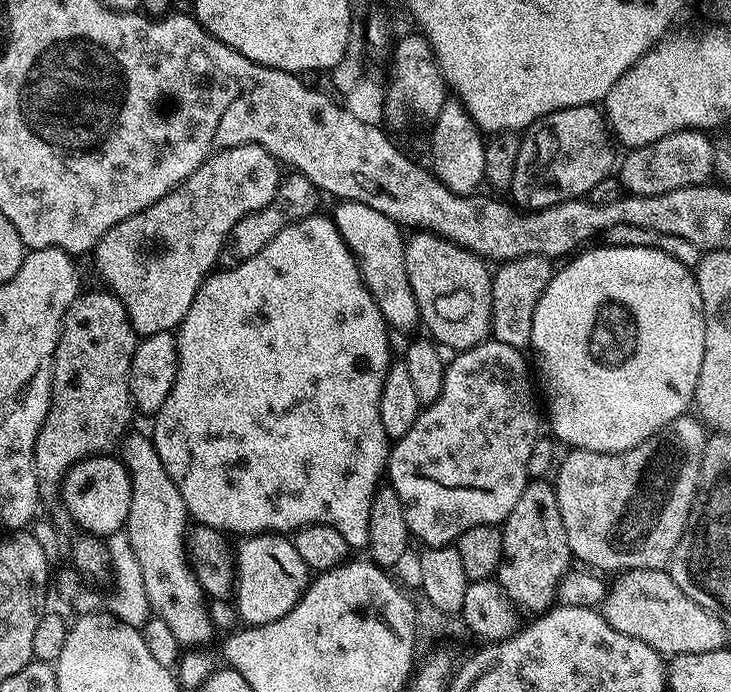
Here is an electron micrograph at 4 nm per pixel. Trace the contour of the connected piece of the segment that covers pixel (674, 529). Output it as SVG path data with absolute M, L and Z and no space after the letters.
M685 414L674 418L662 430L658 430L646 442L634 446L625 452L591 452L585 448L578 448L569 451L568 457L564 461L559 461L555 469L554 487L558 498L558 510L562 510L562 526L566 526L566 538L570 542L570 550L577 561L581 560L581 565L592 570L599 570L601 573L623 574L626 572L638 571L639 568L659 568L663 569L668 563L668 559L674 554L678 542L682 538L684 529L688 526L688 515L692 513L692 503L696 497L696 487L700 481L700 467L702 466L702 450L706 439L706 428L695 415Z

